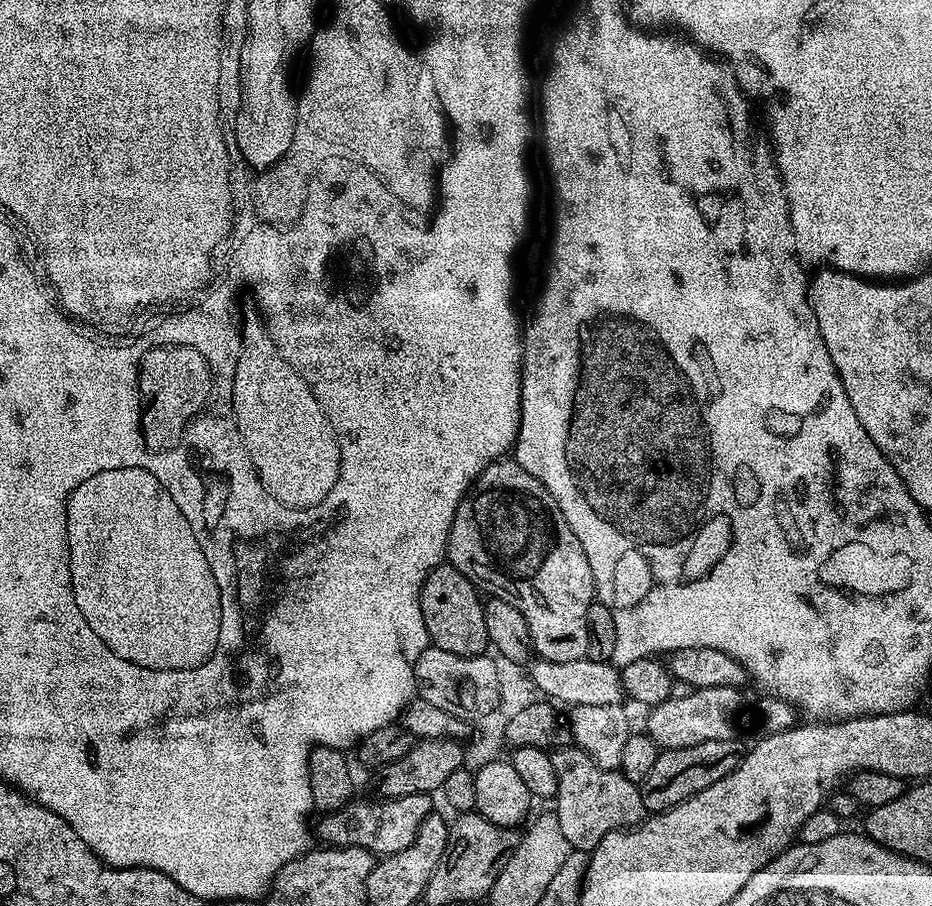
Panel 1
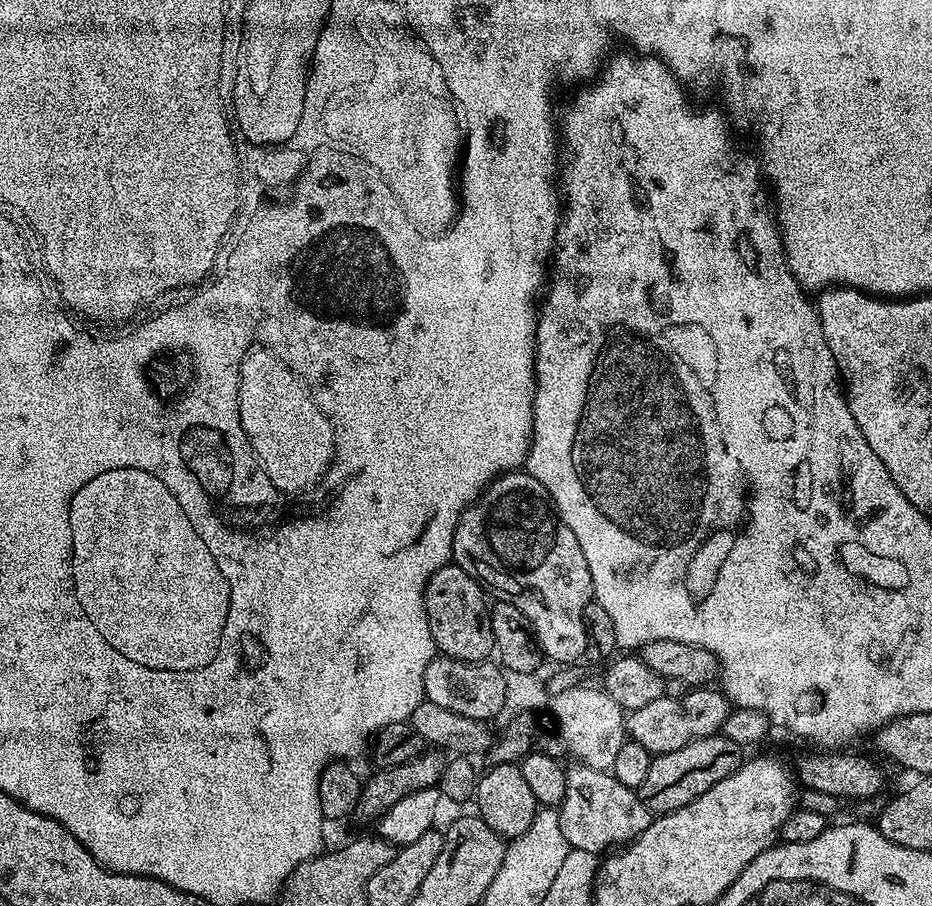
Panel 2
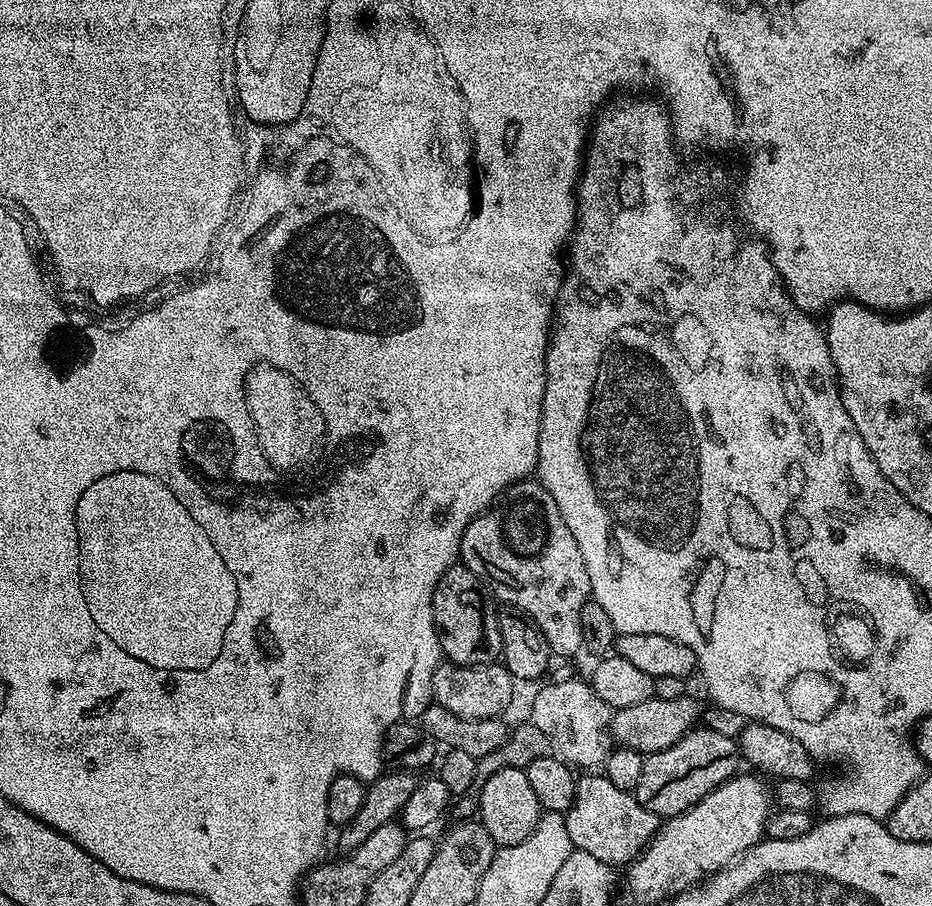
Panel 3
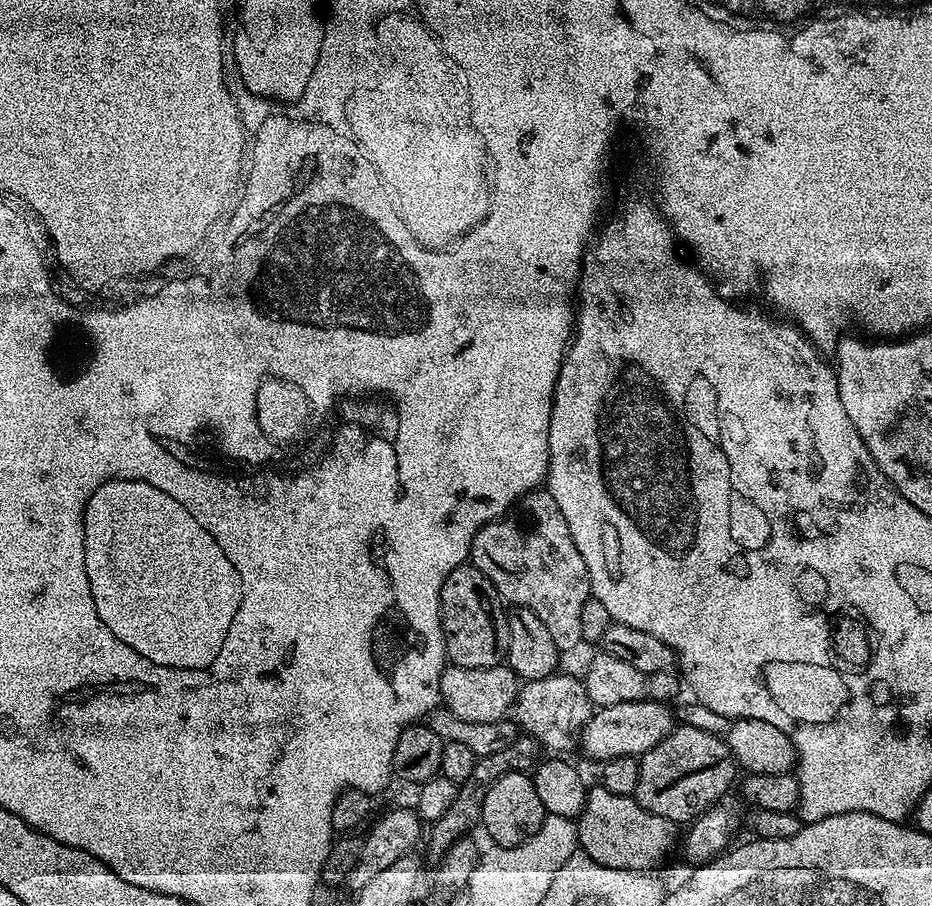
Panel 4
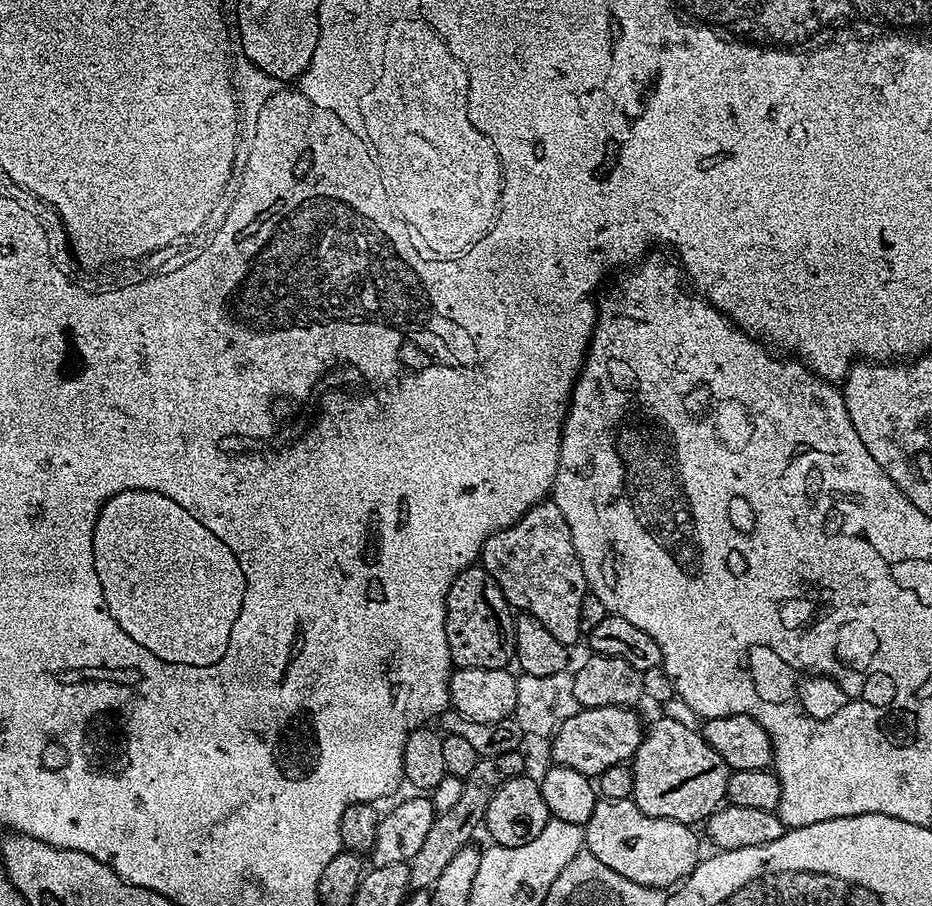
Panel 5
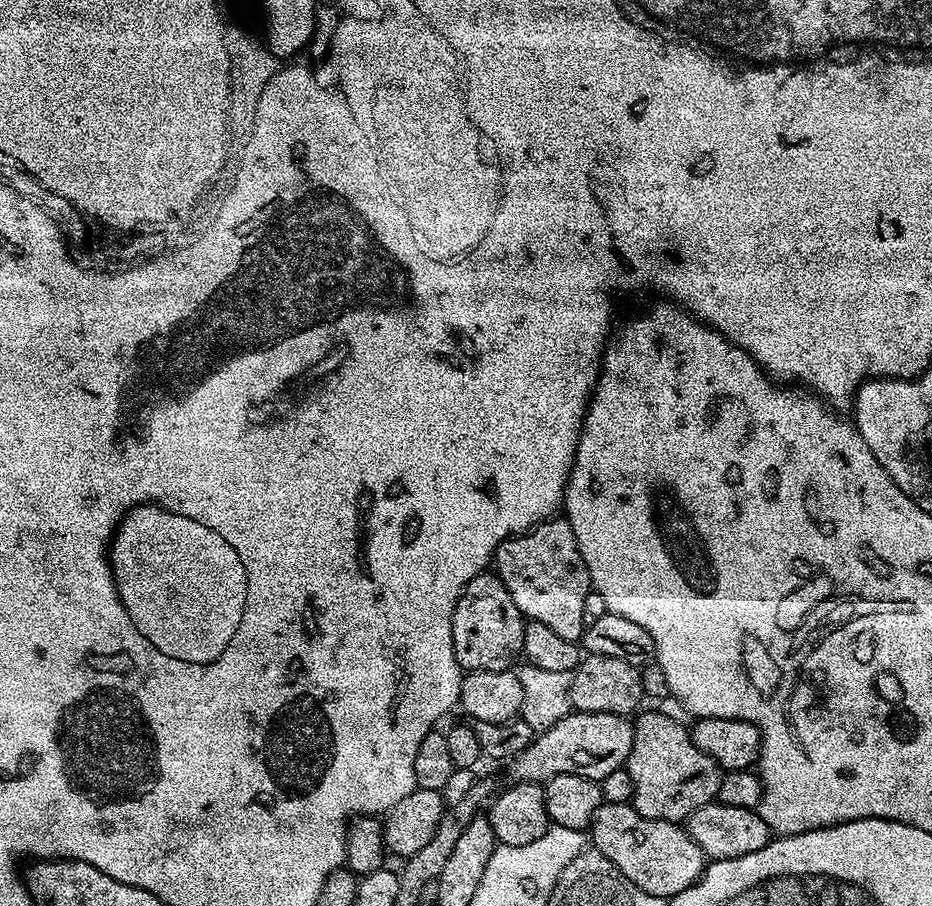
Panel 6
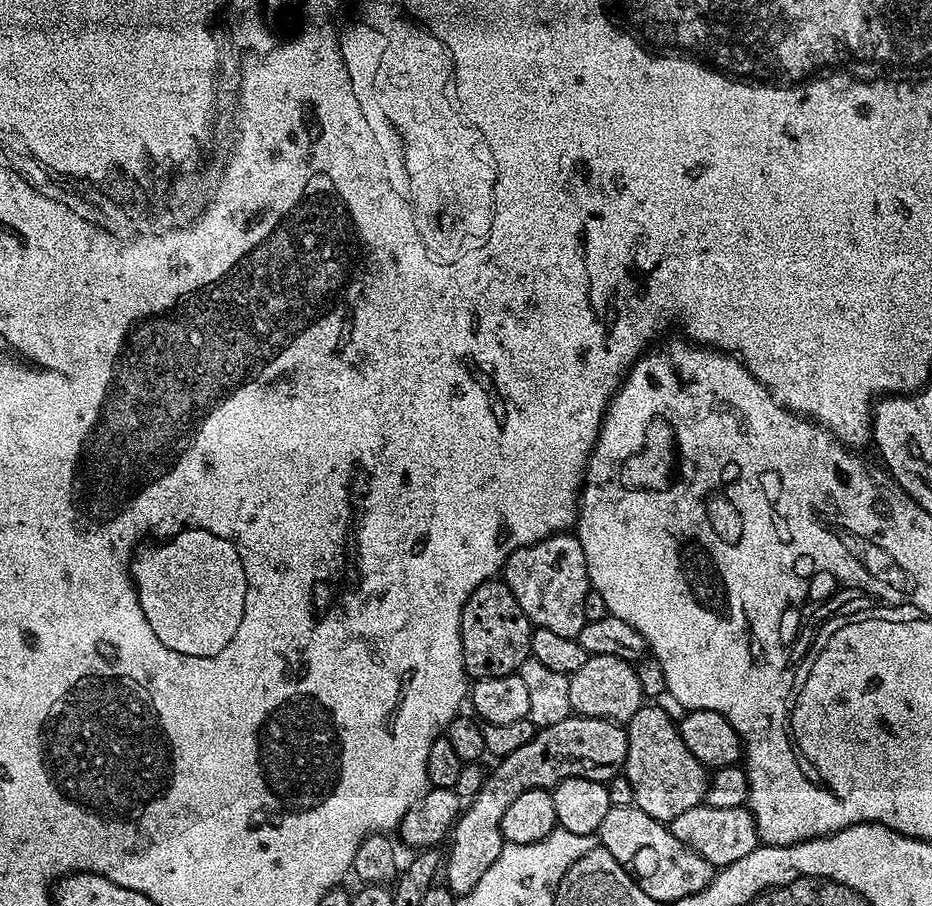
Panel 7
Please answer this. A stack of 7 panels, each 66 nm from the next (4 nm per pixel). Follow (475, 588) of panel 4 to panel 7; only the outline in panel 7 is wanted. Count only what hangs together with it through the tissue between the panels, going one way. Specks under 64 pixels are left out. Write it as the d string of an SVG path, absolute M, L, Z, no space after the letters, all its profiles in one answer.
M503 579L487 580L470 594L460 615L465 672L473 681L519 673L522 662L532 655L533 627L522 606L518 606L518 598L514 598Z

